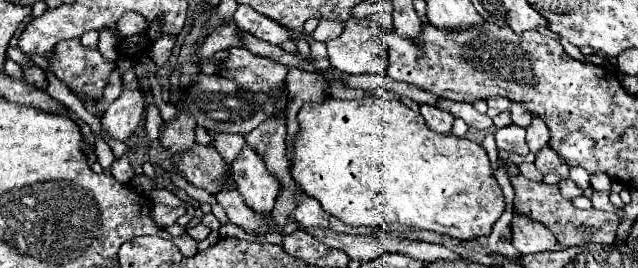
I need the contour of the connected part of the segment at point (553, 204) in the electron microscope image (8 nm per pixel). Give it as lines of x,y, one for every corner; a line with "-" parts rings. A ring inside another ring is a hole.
517,176
515,180
511,180
511,184
513,184
513,190
515,190
515,200
513,200
515,210
531,216
533,220
543,222
553,232
553,236
557,238
557,242
561,246
567,248
567,246
585,244
585,236
577,232
579,224
591,224
591,226
597,226
597,228
603,228
607,224
607,232
601,230
595,236
587,236
587,242
599,242
599,244
611,244
613,242
615,220
617,220
615,212
601,212
601,210
595,210
595,208
579,210
579,208
573,206
571,200
567,200
559,194
559,186
549,186
549,184
543,184
543,182
531,182
525,176

